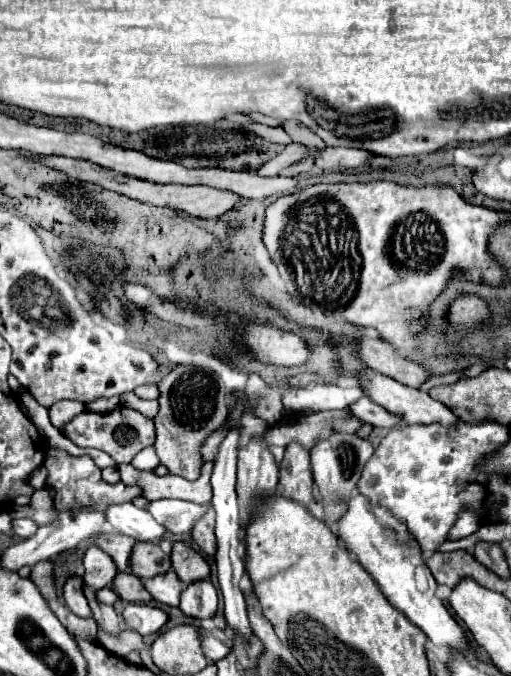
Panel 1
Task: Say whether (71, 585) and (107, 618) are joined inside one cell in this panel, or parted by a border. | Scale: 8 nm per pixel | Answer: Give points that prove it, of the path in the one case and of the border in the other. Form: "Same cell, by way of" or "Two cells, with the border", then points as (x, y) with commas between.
Two cells, with the border (81, 580), (80, 587), (83, 590), (83, 595), (86, 596), (86, 598), (88, 599), (88, 604), (92, 609), (93, 617)

